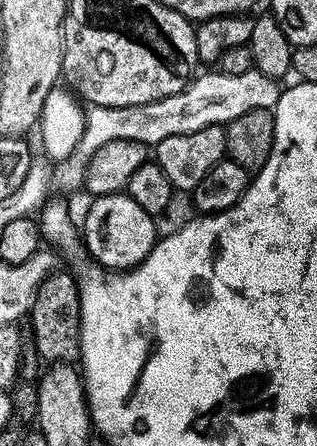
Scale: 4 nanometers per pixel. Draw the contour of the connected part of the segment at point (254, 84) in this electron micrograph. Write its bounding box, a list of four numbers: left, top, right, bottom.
[62,69,282,184]

